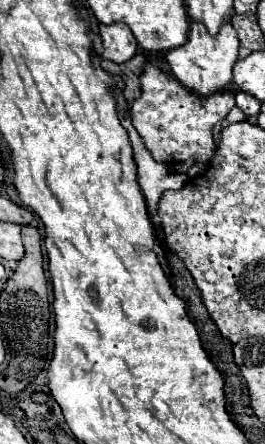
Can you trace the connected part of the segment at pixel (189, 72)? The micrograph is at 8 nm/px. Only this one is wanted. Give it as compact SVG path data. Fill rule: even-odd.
M191 23L189 41L177 49L171 49L165 55L165 59L175 79L181 85L185 85L189 91L199 93L199 95L215 95L223 91L233 79L231 71L233 71L233 65L237 63L237 49L239 49L239 39L237 39L235 29L229 23L221 27L217 37L211 37L201 23Z

